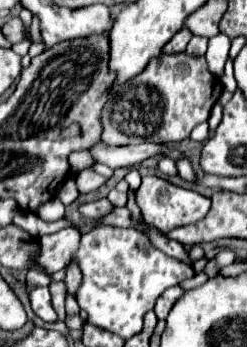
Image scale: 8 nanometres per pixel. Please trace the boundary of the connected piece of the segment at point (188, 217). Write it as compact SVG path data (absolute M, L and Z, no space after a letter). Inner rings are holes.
M143 176L143 182L137 190L137 204L143 212L145 222L157 226L161 232L171 232L179 226L195 224L201 218L205 218L205 214L211 208L211 200L207 196L201 196L199 192L193 192L193 190L179 188L159 176Z

